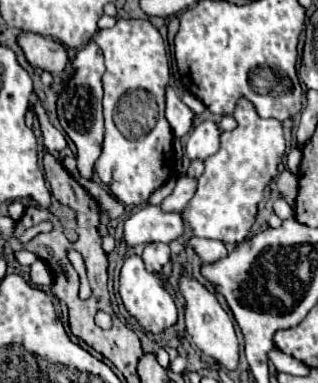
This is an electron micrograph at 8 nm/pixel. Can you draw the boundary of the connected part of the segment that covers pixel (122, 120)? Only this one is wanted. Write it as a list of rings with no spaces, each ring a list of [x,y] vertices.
[[[118,19],[112,29],[100,29],[94,37],[98,47],[106,57],[106,73],[102,77],[104,83],[104,145],[102,153],[96,159],[98,177],[110,187],[114,197],[124,205],[142,205],[148,197],[166,183],[174,173],[174,151],[172,151],[172,129],[164,117],[164,89],[170,79],[166,42],[158,29],[144,19]]]

